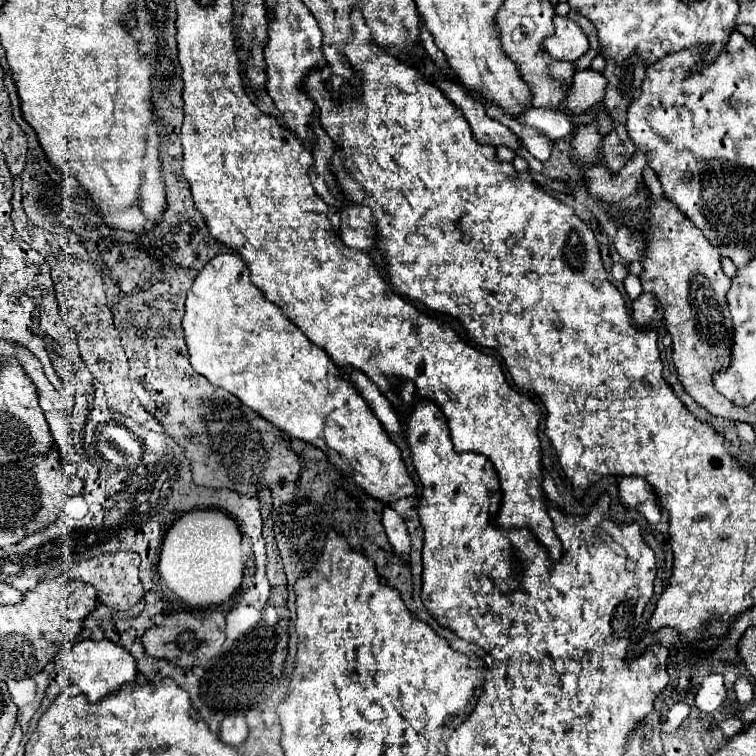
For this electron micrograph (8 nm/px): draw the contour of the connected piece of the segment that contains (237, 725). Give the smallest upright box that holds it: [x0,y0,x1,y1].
[220,713,248,747]

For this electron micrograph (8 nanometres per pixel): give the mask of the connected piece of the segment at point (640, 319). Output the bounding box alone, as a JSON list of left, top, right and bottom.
[632,293,662,327]

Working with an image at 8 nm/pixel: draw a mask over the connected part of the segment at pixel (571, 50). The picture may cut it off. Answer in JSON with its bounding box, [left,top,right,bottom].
[542,17,588,61]

